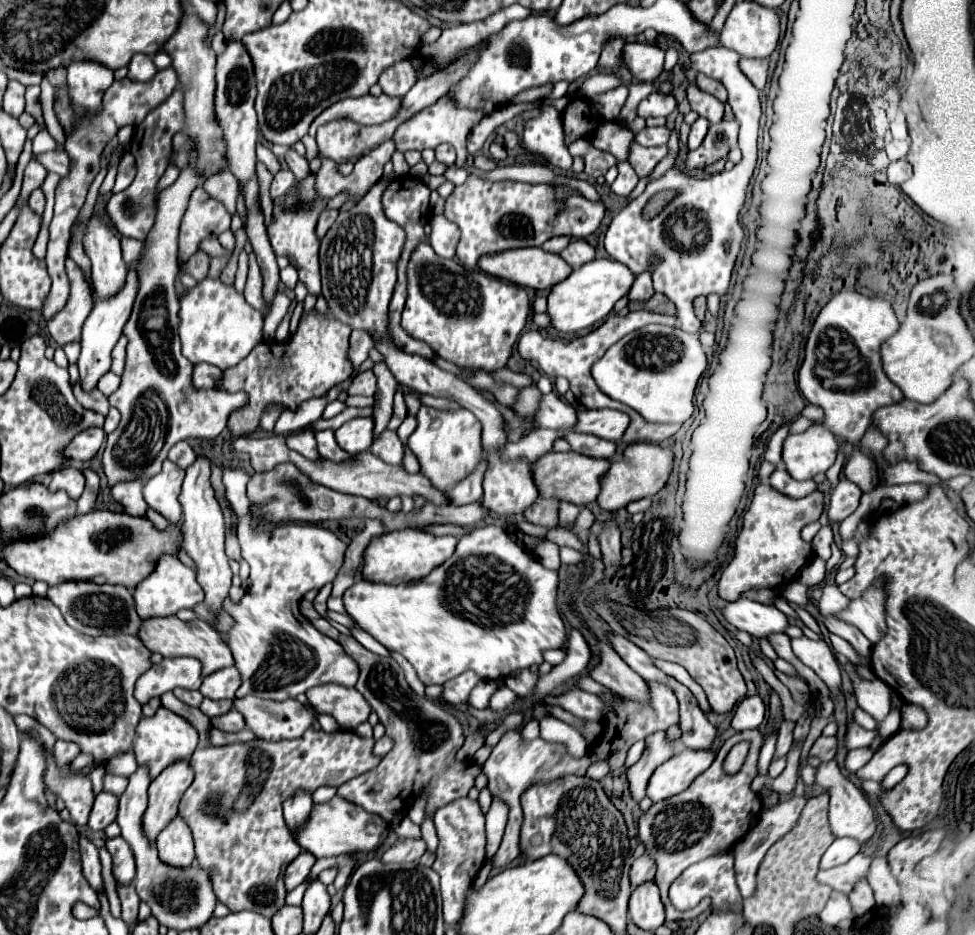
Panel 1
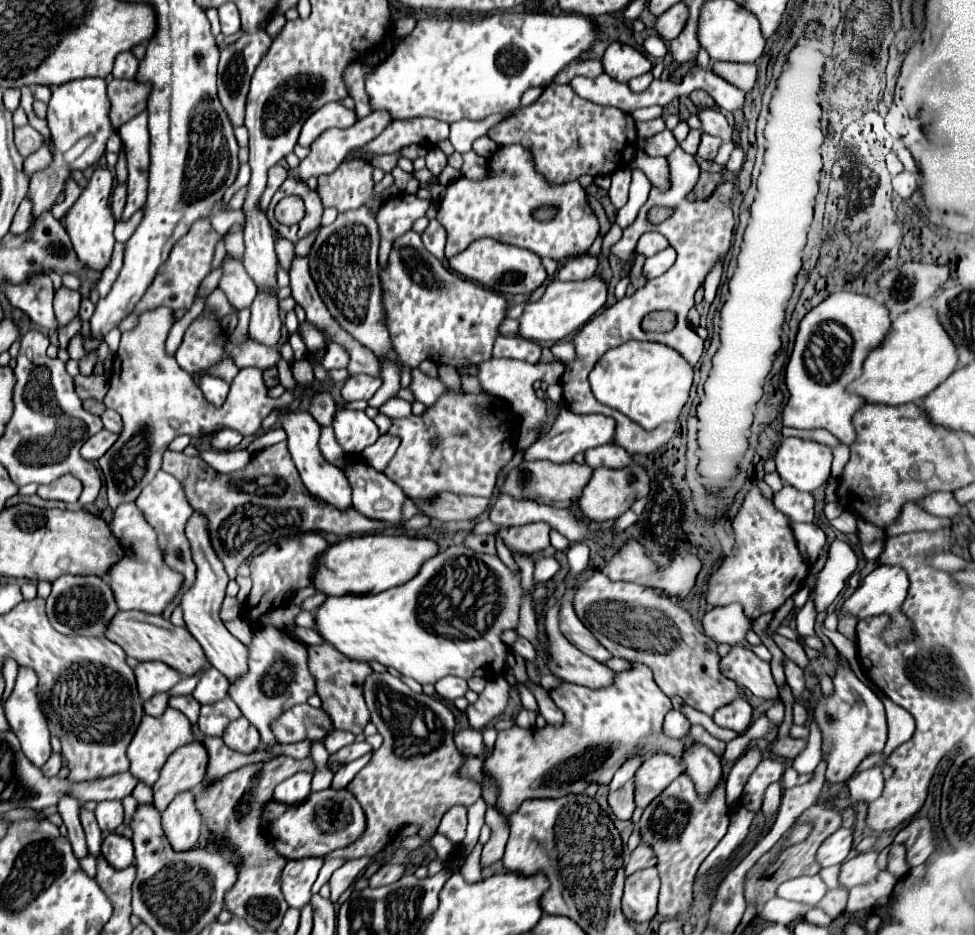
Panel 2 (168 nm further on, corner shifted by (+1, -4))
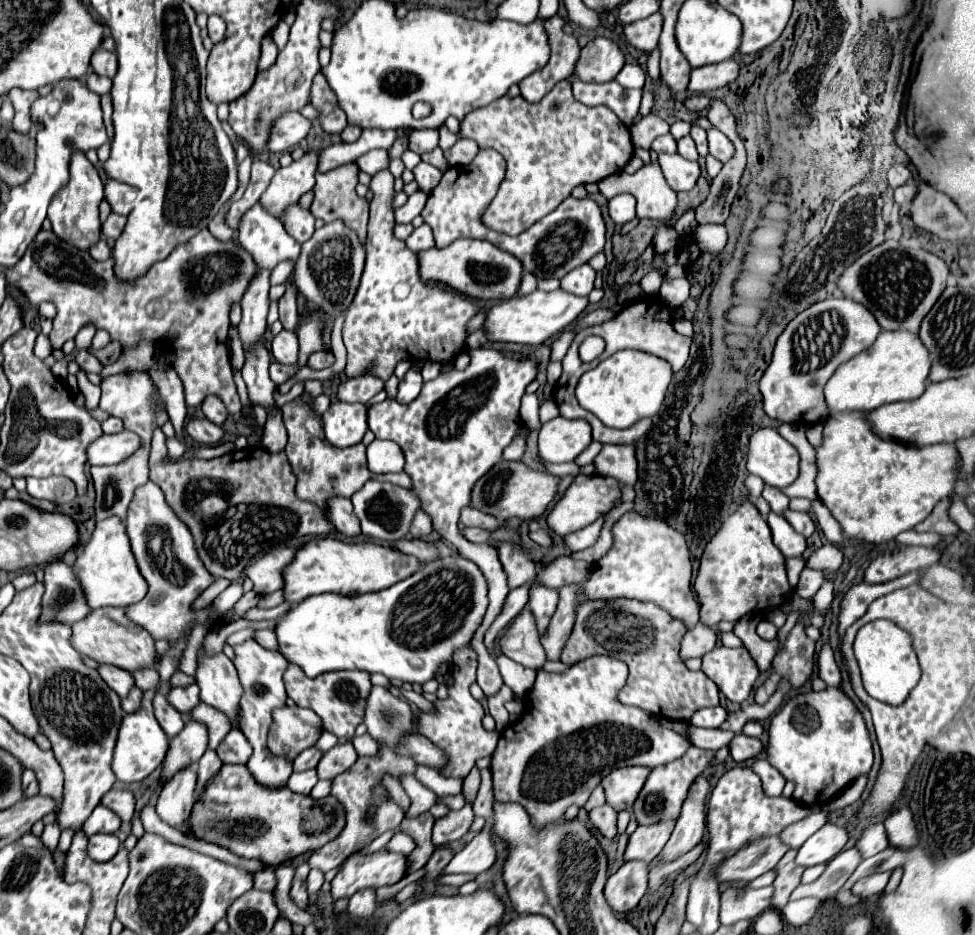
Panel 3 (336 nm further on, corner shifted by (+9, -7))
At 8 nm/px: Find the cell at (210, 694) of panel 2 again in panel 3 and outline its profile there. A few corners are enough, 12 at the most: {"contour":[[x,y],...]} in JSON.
{"contour":[[199,686],[173,688],[167,700],[183,714],[199,704]]}

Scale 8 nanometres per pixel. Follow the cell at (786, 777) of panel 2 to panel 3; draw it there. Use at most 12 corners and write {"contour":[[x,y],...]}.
{"contour":[[765,758],[751,768],[761,776],[767,796],[781,796],[785,778]]}

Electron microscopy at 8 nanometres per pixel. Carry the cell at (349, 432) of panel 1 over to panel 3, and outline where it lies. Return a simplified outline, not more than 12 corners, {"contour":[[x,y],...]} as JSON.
{"contour":[[333,402],[321,416],[325,438],[349,448],[367,432],[365,404]]}

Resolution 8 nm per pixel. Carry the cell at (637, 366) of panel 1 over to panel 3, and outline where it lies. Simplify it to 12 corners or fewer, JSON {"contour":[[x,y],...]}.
{"contour":[[619,350],[577,384],[609,428],[661,412],[673,370]]}

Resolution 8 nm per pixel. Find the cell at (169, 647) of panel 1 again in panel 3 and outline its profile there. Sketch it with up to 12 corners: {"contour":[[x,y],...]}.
{"contour":[[125,608],[73,624],[73,646],[129,672],[157,668],[153,636]]}

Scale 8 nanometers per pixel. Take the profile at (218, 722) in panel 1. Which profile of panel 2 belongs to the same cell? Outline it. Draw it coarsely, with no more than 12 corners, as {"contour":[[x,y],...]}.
{"contour":[[245,717],[227,727],[223,741],[237,753],[251,753],[261,743]]}

